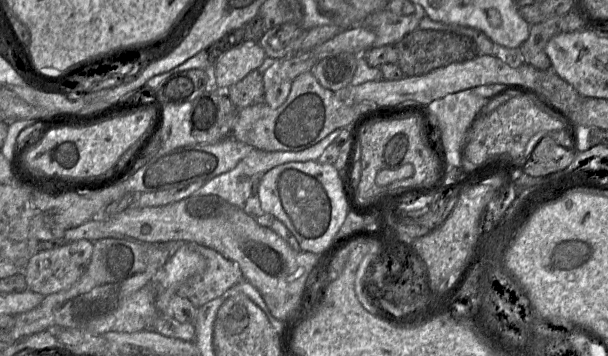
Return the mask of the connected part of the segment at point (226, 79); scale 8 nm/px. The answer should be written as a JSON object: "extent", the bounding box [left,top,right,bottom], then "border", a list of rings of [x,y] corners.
{"extent":[215,41,265,91],"border":[[[244,41],[223,53],[215,63],[219,91],[225,91],[250,72],[258,70],[265,59],[264,49],[259,43],[253,41]]]}

